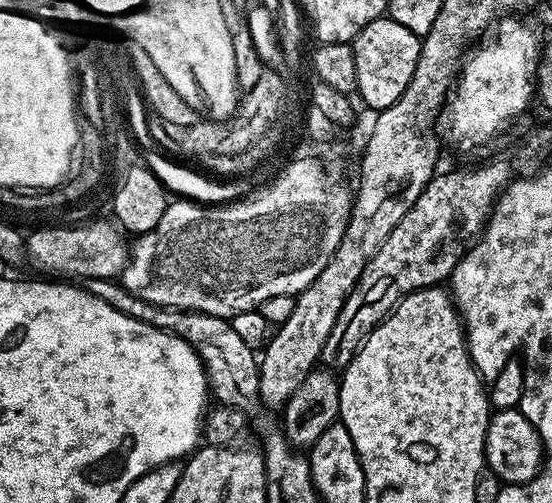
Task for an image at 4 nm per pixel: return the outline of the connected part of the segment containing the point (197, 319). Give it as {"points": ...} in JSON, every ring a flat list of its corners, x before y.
{"points":[[89,277,86,288,90,295,98,295,110,307,122,311,122,315,130,315,142,323,150,323,150,327,158,327,167,333,178,335,200,356,204,363,204,371,208,375,208,384,213,398,221,405,229,405,239,409,245,415,251,415,256,408,261,408,260,400,260,362,258,353,248,346,248,341,235,329,233,322,226,317,206,315,189,309,167,309,152,303,125,289,119,280,106,277]]}

